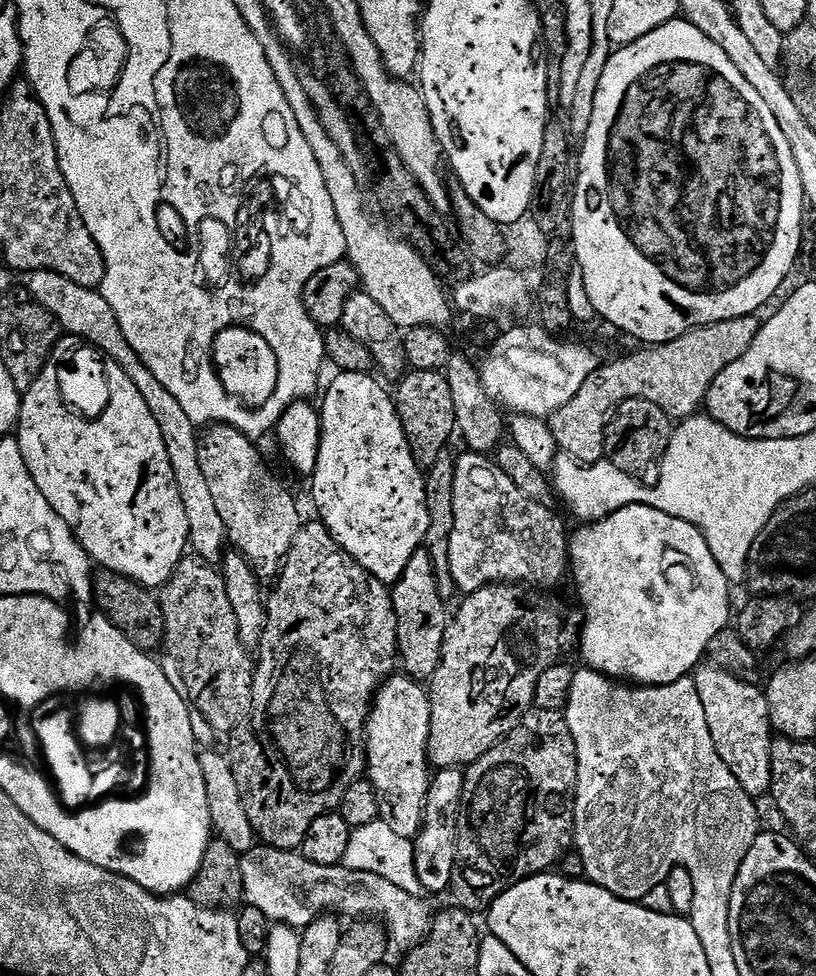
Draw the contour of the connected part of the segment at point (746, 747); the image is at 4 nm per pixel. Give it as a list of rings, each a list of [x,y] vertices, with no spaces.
[[[711,662],[701,663],[695,669],[694,679],[698,698],[702,698],[702,710],[706,710],[706,726],[710,726],[710,738],[714,738],[714,746],[722,762],[730,766],[730,774],[738,778],[746,794],[760,798],[763,792],[765,795],[772,787],[770,750],[774,733],[765,689],[755,688],[757,685],[747,680],[739,680],[734,674],[717,668]]]

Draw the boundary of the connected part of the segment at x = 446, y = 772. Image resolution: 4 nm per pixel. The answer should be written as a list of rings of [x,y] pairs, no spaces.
[[[441,768],[429,779],[426,810],[420,832],[414,837],[414,864],[421,889],[448,892],[456,870],[456,839],[460,833],[460,807],[464,789],[464,768]]]

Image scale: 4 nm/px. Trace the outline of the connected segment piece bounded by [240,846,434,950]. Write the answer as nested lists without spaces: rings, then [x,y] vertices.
[[[257,846],[250,849],[248,852],[241,855],[240,861],[242,862],[242,886],[244,887],[243,903],[249,904],[252,908],[257,908],[262,915],[268,919],[268,922],[272,924],[289,924],[290,927],[303,930],[306,926],[310,926],[310,922],[314,922],[322,915],[331,913],[335,910],[337,913],[345,912],[346,915],[352,916],[348,918],[375,918],[381,921],[385,928],[388,929],[388,934],[393,945],[401,944],[404,950],[411,949],[417,944],[423,944],[428,938],[428,931],[432,929],[432,922],[434,919],[434,908],[431,908],[424,900],[419,900],[421,897],[417,893],[408,891],[407,888],[403,888],[402,885],[397,884],[395,880],[388,880],[384,876],[381,876],[378,872],[363,872],[362,870],[350,870],[340,864],[320,866],[315,862],[308,861],[299,851],[287,852],[286,850],[278,850],[277,848],[269,848],[267,846]]]

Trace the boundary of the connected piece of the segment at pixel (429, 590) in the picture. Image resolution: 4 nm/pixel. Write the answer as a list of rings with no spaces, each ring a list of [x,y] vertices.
[[[421,550],[410,558],[402,578],[391,585],[392,601],[398,618],[398,646],[402,668],[414,680],[427,681],[438,670],[442,658],[442,646],[446,638],[450,608],[440,592],[434,562],[427,550]]]

